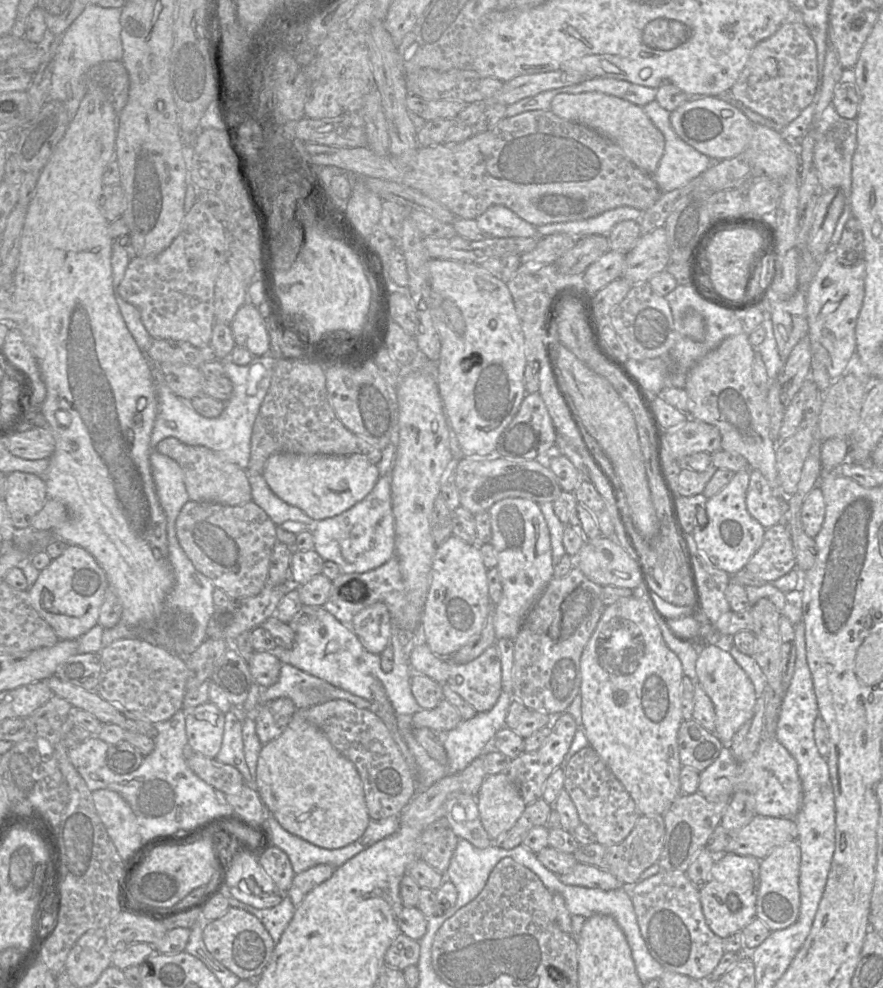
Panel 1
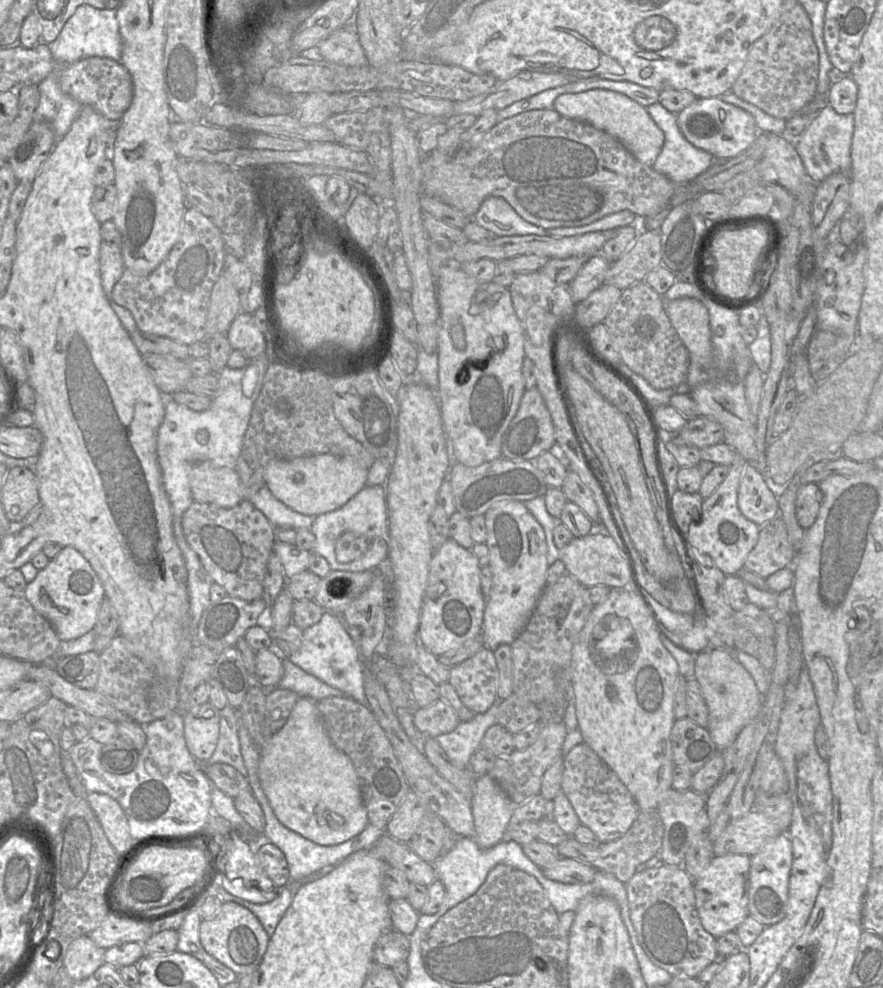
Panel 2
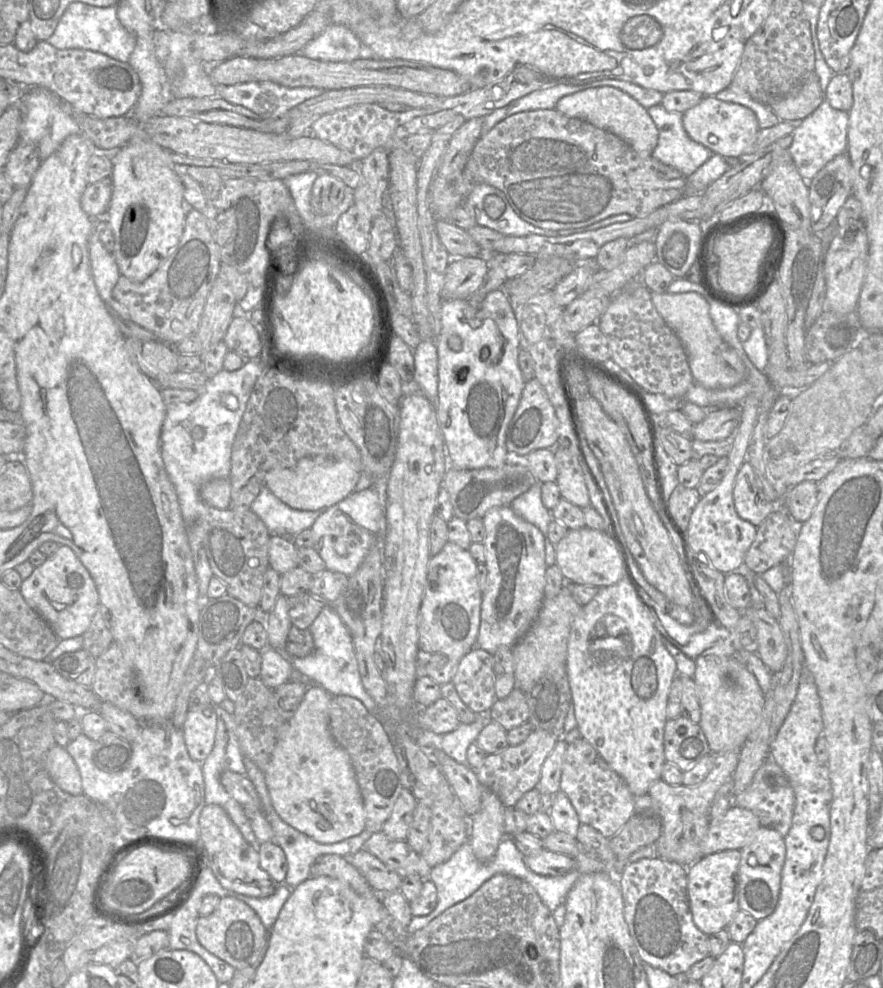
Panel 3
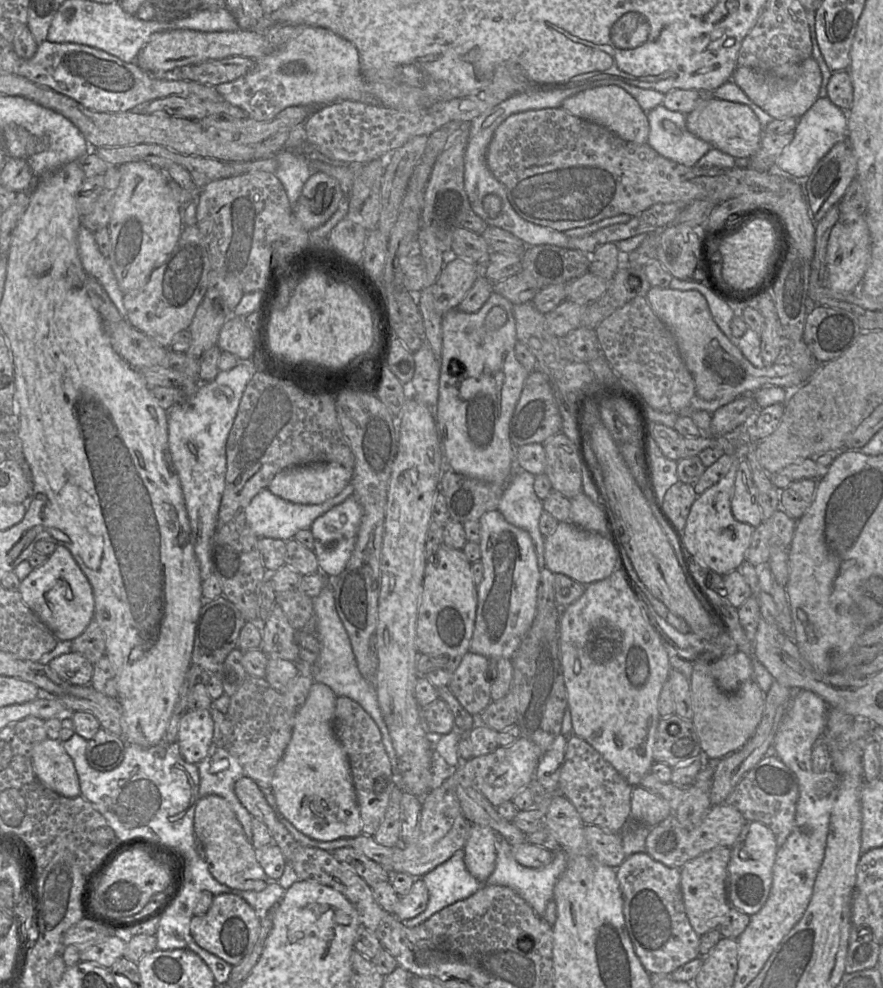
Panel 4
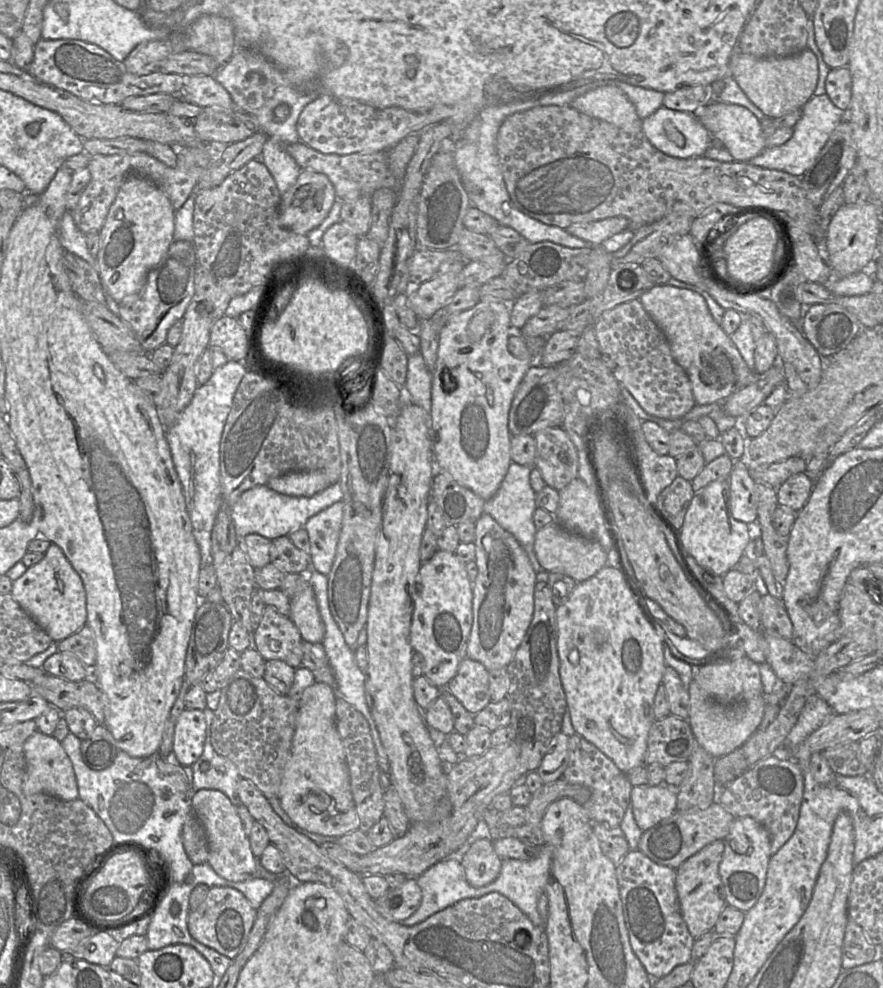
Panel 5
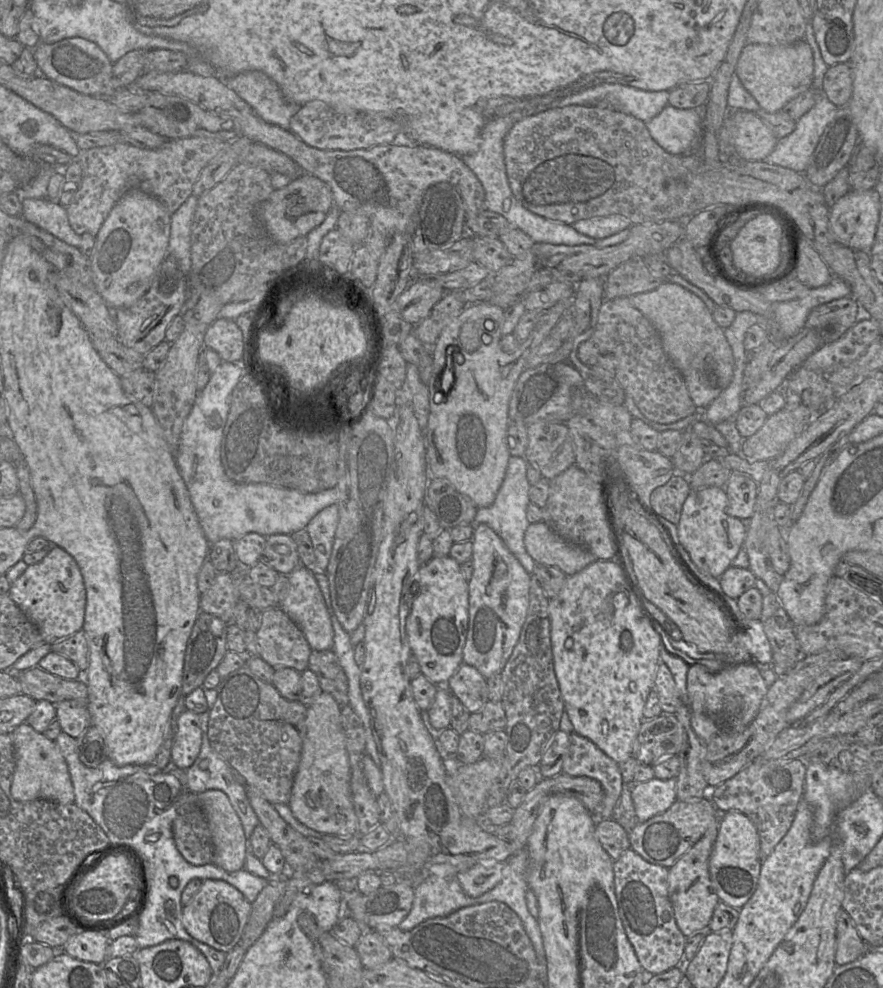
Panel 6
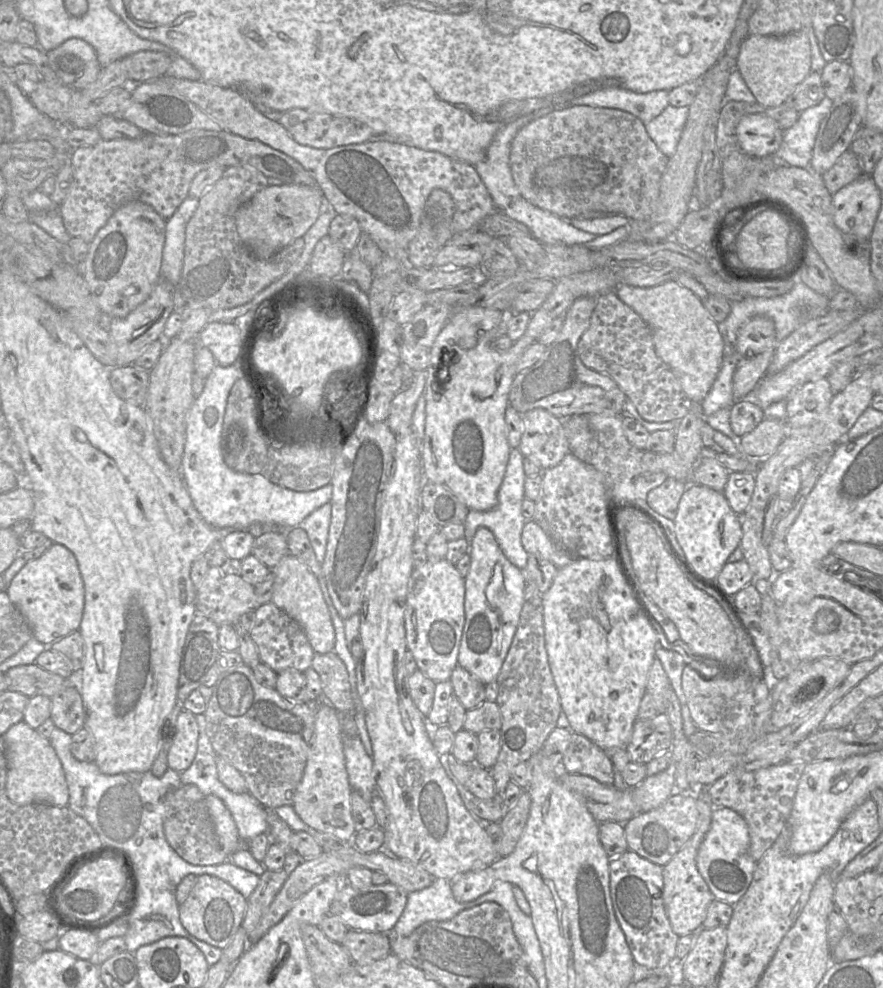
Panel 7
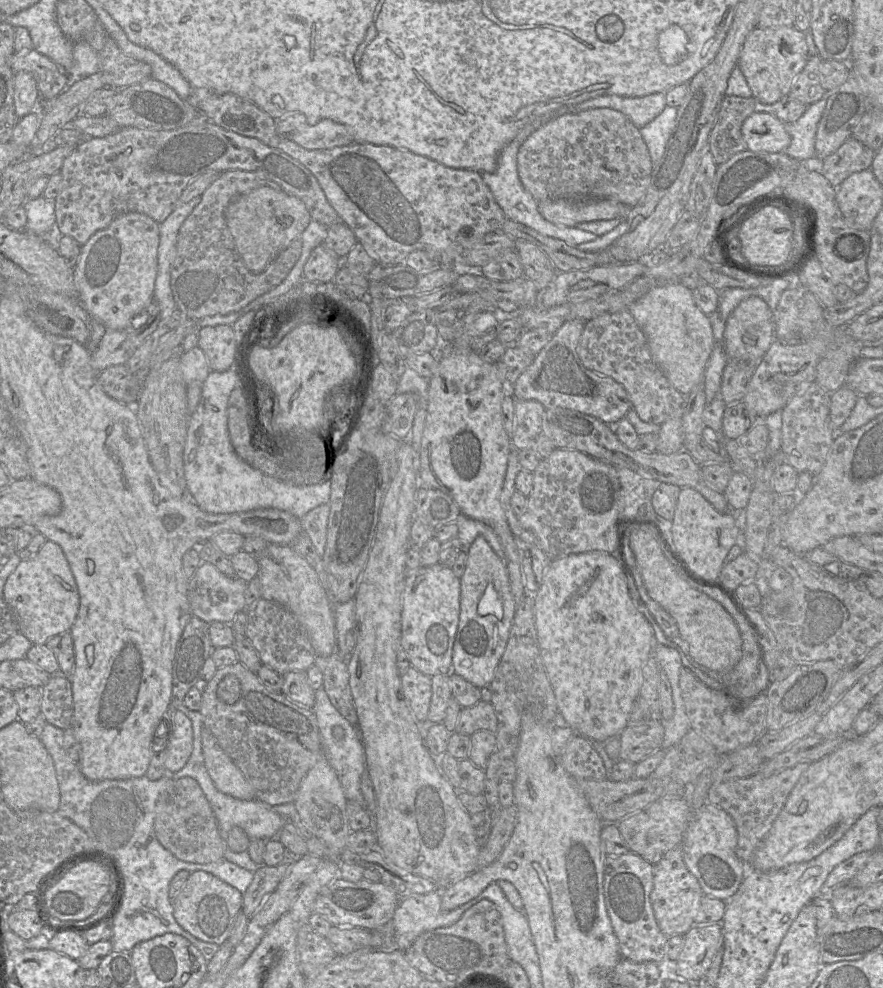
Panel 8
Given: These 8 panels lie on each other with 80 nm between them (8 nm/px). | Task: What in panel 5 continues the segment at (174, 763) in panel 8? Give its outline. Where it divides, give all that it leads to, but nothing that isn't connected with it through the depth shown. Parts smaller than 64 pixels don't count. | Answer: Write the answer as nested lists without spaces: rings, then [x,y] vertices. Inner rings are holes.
[[[186,708],[176,722],[173,739],[173,752],[182,766],[192,766],[200,758],[205,737],[203,710]]]

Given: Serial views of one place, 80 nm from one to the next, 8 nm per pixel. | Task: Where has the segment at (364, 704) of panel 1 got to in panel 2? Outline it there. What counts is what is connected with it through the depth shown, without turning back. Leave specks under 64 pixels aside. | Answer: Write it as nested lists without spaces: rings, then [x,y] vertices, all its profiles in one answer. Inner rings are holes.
[[[283,658],[284,675],[277,684],[277,688],[289,689],[299,697],[311,697],[320,701],[326,697],[348,697],[341,690],[332,687],[317,677],[307,673],[288,658]]]

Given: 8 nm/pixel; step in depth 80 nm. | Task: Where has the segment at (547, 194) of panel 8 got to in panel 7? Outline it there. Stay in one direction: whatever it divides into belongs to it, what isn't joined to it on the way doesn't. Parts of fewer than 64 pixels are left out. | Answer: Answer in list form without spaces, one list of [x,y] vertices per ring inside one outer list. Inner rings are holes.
[[[587,105],[567,106],[564,109],[554,110],[529,122],[515,135],[511,143],[509,157],[512,177],[522,197],[534,206],[567,220],[578,218],[587,212],[600,211],[607,214],[624,215],[630,221],[648,221],[656,209],[660,192],[660,181],[668,160],[669,158],[658,149],[649,137],[643,122],[639,118],[621,109]]]

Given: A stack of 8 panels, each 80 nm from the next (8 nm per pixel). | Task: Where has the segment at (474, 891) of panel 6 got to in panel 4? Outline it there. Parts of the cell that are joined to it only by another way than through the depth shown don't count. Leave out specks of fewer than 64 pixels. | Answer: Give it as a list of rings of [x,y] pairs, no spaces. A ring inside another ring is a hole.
[[[473,824],[464,850],[468,872],[478,881],[486,881],[493,873],[497,858],[499,836],[490,827]]]

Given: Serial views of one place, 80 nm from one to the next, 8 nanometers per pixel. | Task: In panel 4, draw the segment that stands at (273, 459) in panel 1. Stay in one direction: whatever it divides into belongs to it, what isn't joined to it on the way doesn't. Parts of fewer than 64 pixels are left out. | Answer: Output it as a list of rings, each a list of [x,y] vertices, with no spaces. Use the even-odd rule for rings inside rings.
[[[333,462],[293,466],[278,472],[268,484],[274,495],[295,504],[320,504],[340,493],[351,481],[353,469]]]

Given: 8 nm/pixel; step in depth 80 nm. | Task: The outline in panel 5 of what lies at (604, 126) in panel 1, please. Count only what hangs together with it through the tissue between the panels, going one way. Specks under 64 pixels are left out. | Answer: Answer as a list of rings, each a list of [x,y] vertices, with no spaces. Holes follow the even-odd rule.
[[[614,85],[600,86],[575,98],[570,107],[591,117],[607,121],[630,134],[642,131],[642,119],[632,102]]]

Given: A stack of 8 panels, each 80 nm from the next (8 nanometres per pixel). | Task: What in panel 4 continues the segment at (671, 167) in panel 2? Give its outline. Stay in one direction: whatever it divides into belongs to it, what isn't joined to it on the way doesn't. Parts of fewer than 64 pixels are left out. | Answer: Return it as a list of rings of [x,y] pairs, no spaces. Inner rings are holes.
[[[662,104],[647,112],[649,121],[649,135],[647,143],[661,156],[684,166],[695,166],[698,161],[713,147],[702,139],[690,133],[686,126],[686,115],[681,112],[670,111]],[[670,120],[679,128],[679,134],[672,134],[663,128],[663,121]]]

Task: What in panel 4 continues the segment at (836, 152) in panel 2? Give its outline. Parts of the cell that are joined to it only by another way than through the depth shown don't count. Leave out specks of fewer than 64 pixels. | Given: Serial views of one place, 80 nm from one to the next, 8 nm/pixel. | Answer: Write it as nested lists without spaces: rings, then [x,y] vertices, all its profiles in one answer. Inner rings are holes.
[[[819,97],[811,108],[798,119],[794,138],[777,158],[774,171],[794,179],[806,179],[829,150],[847,137],[847,121],[847,111],[834,105],[828,97]]]

